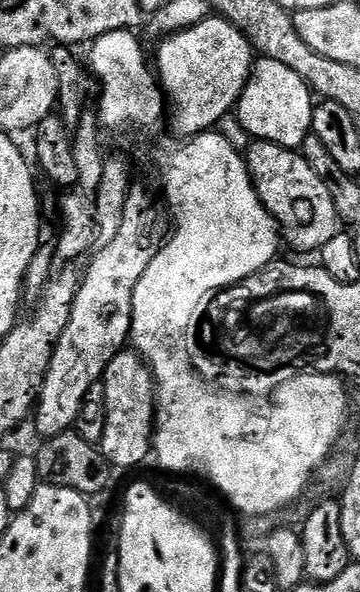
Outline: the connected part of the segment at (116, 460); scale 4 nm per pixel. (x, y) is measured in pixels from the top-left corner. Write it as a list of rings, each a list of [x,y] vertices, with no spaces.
[[[123,349],[112,357],[100,380],[104,385],[106,420],[100,444],[103,457],[111,468],[138,467],[152,455],[156,422],[156,388],[150,365],[133,349]]]

